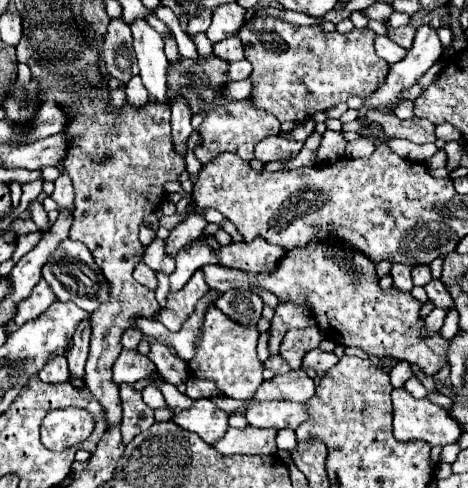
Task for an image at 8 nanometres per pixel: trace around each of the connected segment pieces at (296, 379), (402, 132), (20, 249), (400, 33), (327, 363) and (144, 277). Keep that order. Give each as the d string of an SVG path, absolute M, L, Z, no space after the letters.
M290 370L284 376L266 380L256 390L256 400L296 400L306 402L314 396L316 382L304 370Z
M372 112L372 122L380 124L386 138L406 138L414 144L426 144L426 142L436 142L434 136L434 124L428 120L420 118L410 118L410 120L398 120L394 114L376 114Z
M40 231L19 236L12 259L17 259L17 255L25 255L28 251L32 250L36 246L36 241L40 241L40 238Z
M408 24L408 26L402 26L402 28L392 30L392 32L390 32L390 38L392 38L396 44L400 44L400 46L404 46L404 48L408 50L408 48L412 46L414 34L416 34L416 28L414 28L412 24Z
M314 348L314 350L306 352L306 356L302 358L302 368L312 368L312 370L316 370L316 378L320 378L320 376L324 376L336 362L338 362L338 358L334 356L334 352L322 352L320 348Z
M140 262L136 268L134 268L134 278L140 282L140 284L144 284L144 286L148 286L148 288L156 288L156 272L152 270L152 268L148 268L144 262Z

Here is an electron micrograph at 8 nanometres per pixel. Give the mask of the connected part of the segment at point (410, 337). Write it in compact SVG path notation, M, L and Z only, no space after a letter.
M340 238L312 240L306 246L292 248L280 258L280 262L272 272L254 274L254 272L242 272L238 268L224 268L220 264L208 264L204 266L204 278L208 286L216 288L218 292L228 292L234 288L240 290L262 288L276 294L278 302L306 304L306 308L312 312L316 326L324 332L324 336L340 346L358 346L368 356L378 356L378 358L394 356L398 360L406 360L410 364L416 364L424 376L434 376L440 368L448 366L448 346L452 340L446 340L440 332L424 336L426 326L424 326L424 318L420 316L422 304L410 292L402 292L394 286L380 288L376 264L368 256L364 256L364 252L354 250L348 242L342 242Z

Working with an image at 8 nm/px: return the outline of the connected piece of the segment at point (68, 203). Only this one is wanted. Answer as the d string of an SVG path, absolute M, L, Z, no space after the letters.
M58 162L56 164L60 176L56 178L56 190L52 194L52 198L58 202L58 210L60 208L72 208L72 202L74 202L74 186L72 186L72 180L68 176L68 172L64 170L64 164Z

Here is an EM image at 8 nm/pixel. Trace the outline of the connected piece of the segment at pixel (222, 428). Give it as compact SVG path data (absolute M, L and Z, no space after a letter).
M208 398L196 400L190 410L182 410L172 420L184 430L196 432L208 444L218 442L228 430L228 414L216 408Z

